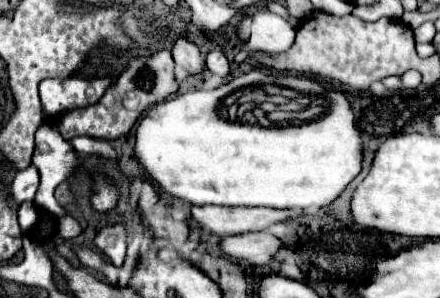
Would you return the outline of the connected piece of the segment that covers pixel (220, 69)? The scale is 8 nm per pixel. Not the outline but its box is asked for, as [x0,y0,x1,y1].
[207,51,229,77]

